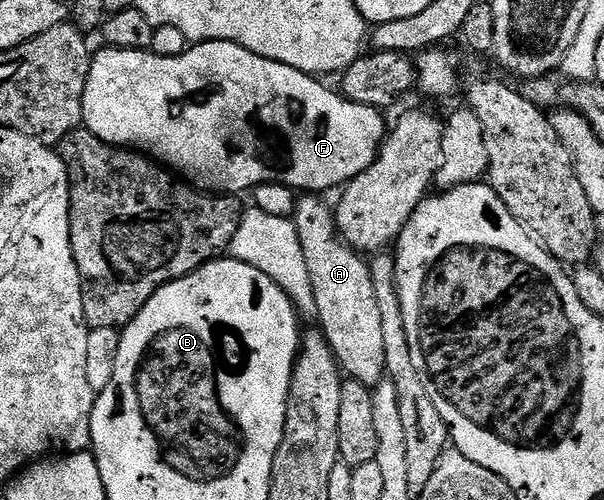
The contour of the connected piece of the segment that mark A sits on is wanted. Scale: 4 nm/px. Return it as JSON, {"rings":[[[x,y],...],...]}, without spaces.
{"rings":[[[303,194],[293,204],[295,229],[301,238],[305,266],[309,266],[311,284],[315,288],[315,312],[324,324],[319,323],[325,329],[340,369],[350,379],[371,388],[386,375],[385,342],[382,341],[382,321],[377,314],[371,269],[359,252],[340,239],[332,205],[323,200],[326,199],[315,194]]]}

